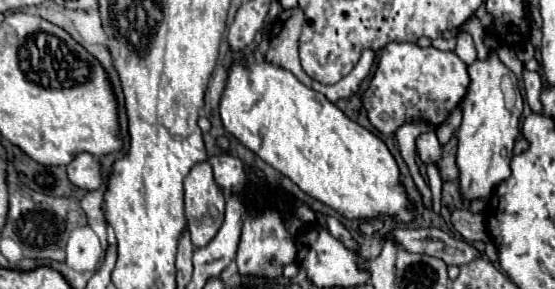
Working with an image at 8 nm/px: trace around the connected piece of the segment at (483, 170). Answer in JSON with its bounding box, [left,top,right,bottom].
[457,51,519,201]

